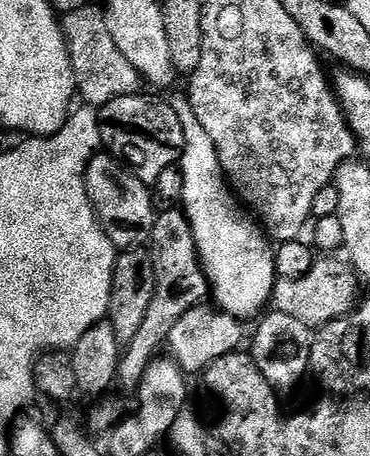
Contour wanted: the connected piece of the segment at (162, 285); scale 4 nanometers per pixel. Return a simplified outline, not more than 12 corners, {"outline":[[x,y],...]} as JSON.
{"outline":[[184,210],[147,244],[155,297],[124,344],[117,383],[142,377],[183,315],[211,295]]}

